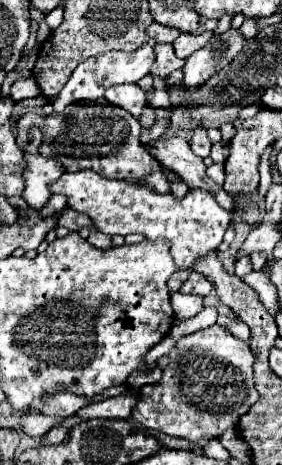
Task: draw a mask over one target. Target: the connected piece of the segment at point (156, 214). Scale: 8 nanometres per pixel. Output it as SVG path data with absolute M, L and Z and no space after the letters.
M94 170L64 172L56 182L52 182L52 192L66 196L68 208L86 214L98 232L110 236L142 234L150 242L166 238L166 242L170 242L176 270L194 268L198 258L216 252L232 218L232 214L224 210L212 194L206 194L206 190L190 188L184 198L178 198L170 192L160 194L144 182L112 180L96 174Z

